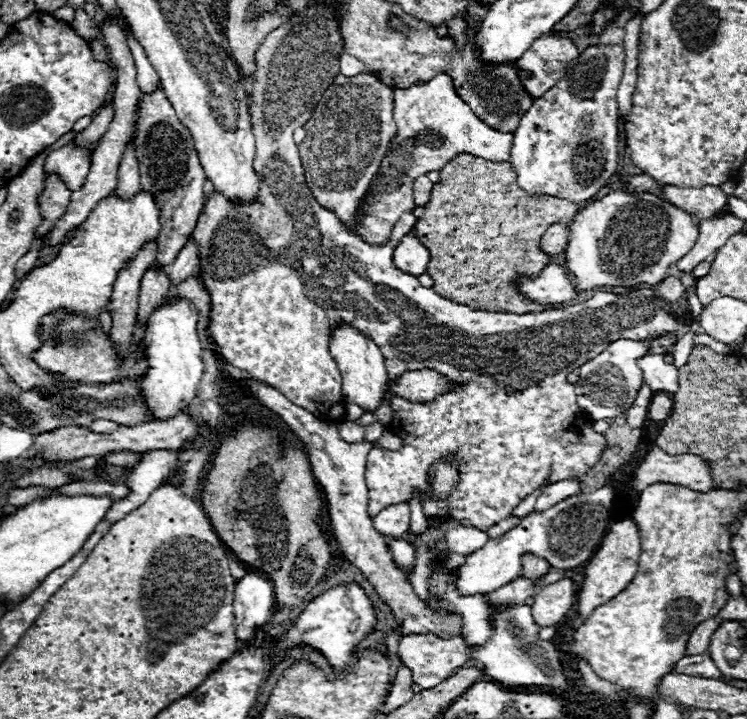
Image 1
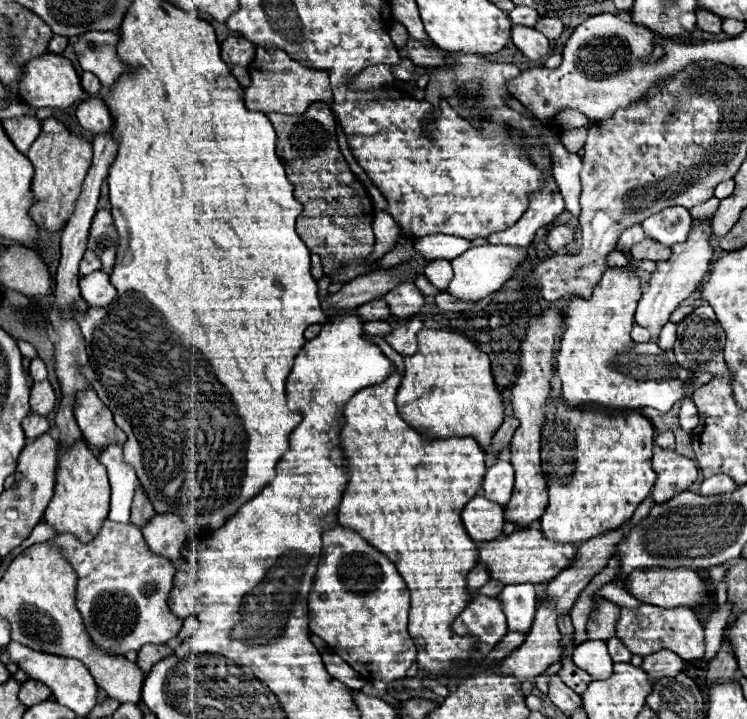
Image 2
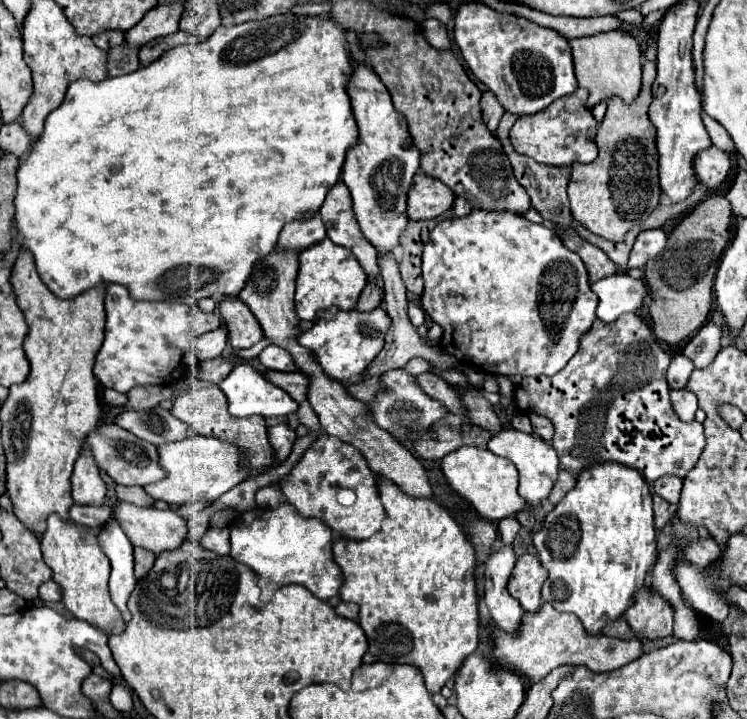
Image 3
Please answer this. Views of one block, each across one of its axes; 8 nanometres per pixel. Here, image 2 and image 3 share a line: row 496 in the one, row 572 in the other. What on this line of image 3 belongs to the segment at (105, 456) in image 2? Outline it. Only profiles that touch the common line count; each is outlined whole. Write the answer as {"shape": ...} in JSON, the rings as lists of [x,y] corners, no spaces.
{"shape":[[[114,518],[108,520],[106,528],[98,532],[98,542],[102,546],[102,552],[108,554],[110,560],[110,596],[116,608],[122,612],[124,622],[130,620],[130,612],[126,608],[126,602],[136,586],[134,578],[134,546],[126,538],[124,530],[114,522]]]}

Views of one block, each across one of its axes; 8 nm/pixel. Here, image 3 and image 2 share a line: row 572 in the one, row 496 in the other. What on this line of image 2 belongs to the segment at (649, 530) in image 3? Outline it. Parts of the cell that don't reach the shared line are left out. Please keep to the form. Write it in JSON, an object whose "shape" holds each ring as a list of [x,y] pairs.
{"shape":[[[562,398],[544,408],[546,422],[542,426],[542,472],[548,478],[548,506],[540,518],[546,538],[556,542],[586,542],[606,530],[618,528],[628,522],[636,506],[650,496],[656,482],[652,470],[654,426],[640,412],[602,412],[586,406],[586,410],[572,410]]]}

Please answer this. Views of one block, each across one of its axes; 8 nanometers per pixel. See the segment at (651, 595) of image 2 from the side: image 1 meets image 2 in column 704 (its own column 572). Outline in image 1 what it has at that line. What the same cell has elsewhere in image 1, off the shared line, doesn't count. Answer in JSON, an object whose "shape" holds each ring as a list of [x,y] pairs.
{"shape":[[[570,578],[542,586],[534,594],[532,618],[534,622],[538,622],[540,628],[558,624],[566,616],[566,612],[572,608],[574,602],[576,602],[576,592]]]}

